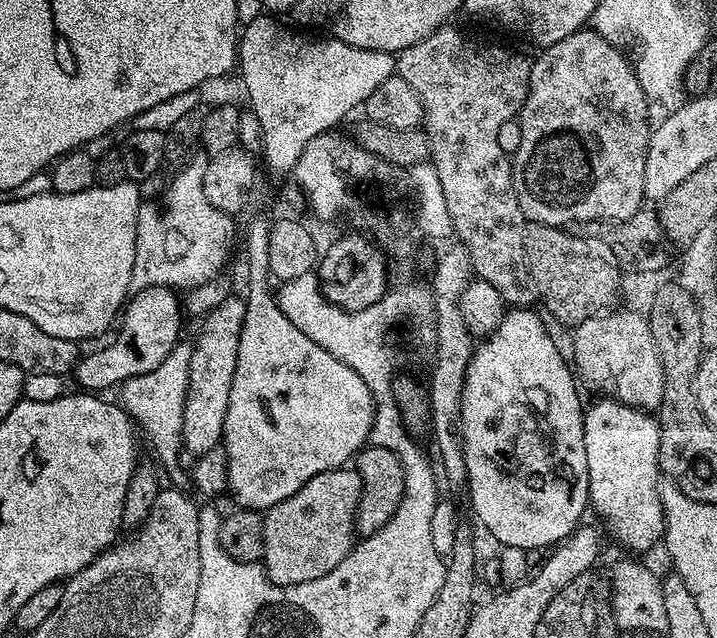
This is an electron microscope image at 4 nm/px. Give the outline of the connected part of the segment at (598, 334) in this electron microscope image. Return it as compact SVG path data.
M623 306L614 314L586 318L581 324L575 325L573 332L576 333L572 336L570 360L574 365L575 375L583 387L585 384L590 391L600 392L596 394L603 394L613 400L621 400L623 404L629 404L632 408L659 409L664 389L664 371L658 358L658 350L654 346L654 338L650 334L648 318L644 314Z

